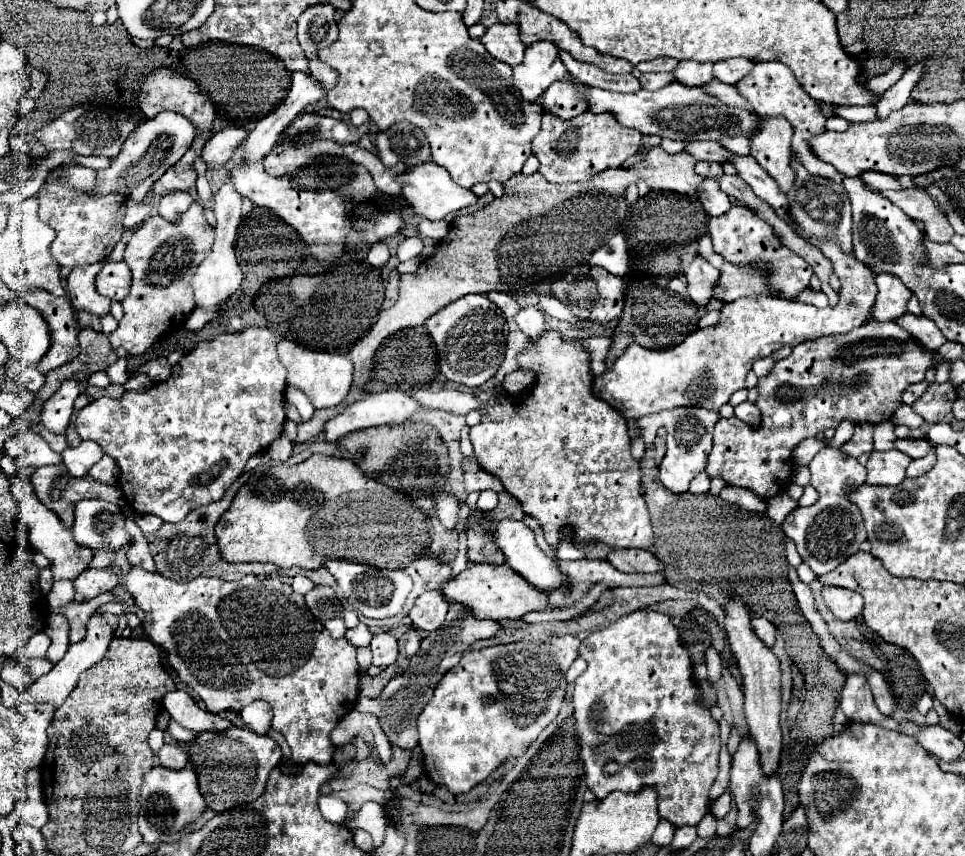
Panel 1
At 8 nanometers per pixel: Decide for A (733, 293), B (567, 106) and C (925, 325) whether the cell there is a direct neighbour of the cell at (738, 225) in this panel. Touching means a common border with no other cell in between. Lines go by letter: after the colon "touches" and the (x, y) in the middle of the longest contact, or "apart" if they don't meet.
A: touches (738, 265)
B: apart
C: apart

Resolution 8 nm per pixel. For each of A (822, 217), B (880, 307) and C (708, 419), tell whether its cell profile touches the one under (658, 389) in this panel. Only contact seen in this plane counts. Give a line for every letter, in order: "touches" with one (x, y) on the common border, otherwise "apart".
A: touches (837, 245)
B: touches (876, 296)
C: touches (685, 405)

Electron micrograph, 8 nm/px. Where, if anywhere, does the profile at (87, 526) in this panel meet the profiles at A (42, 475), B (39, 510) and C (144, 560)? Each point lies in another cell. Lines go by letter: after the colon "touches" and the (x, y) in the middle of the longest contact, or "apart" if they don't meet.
A: touches (92, 499)
B: touches (78, 543)
C: touches (127, 532)

